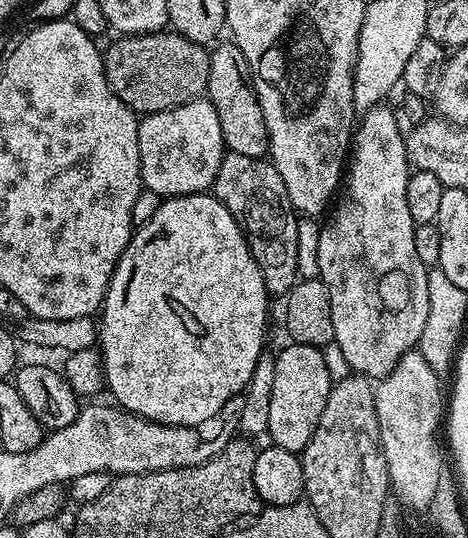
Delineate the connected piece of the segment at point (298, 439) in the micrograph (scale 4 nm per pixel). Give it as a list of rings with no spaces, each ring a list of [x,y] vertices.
[[[293,342],[287,345],[282,353],[274,356],[268,436],[269,439],[274,439],[271,440],[273,447],[300,454],[308,446],[316,430],[316,422],[320,422],[320,414],[324,414],[324,402],[328,402],[332,381],[328,374],[328,366],[324,366],[324,354],[321,348]]]

